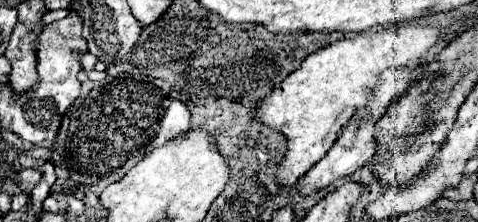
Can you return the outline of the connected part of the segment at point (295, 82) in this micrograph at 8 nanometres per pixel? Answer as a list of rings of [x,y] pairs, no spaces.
[[[394,26],[382,32],[362,32],[354,38],[332,42],[310,54],[294,72],[290,72],[280,86],[264,96],[252,110],[254,122],[282,132],[286,138],[286,154],[278,164],[276,184],[292,186],[342,132],[352,112],[364,104],[368,88],[376,84],[378,74],[388,68],[404,68],[418,64],[428,48],[438,40],[436,26]]]

